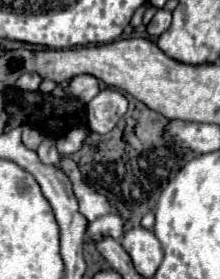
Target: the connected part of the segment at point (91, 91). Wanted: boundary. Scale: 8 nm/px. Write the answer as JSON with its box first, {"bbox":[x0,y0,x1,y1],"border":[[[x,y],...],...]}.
{"bbox":[69,75,99,103],"border":[[[77,75],[69,83],[69,93],[87,103],[99,93],[99,79],[93,75]]]}

